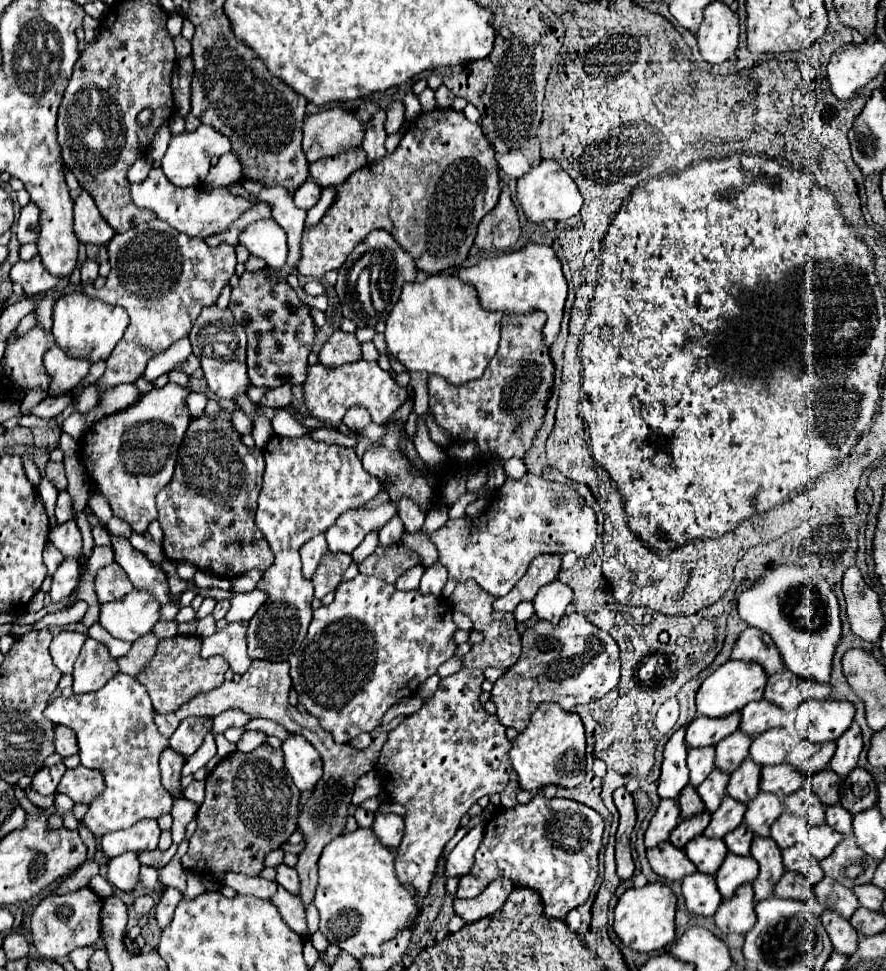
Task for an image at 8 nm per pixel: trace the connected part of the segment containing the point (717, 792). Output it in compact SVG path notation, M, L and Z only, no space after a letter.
M715 768L699 786L697 786L697 792L701 796L701 800L705 802L705 808L713 814L723 796L725 796L725 788L727 788L727 782L729 782L729 776L725 772L721 772L719 768Z

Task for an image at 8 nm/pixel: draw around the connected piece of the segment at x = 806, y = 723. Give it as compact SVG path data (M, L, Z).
M807 700L797 708L797 732L813 742L837 740L853 722L855 706L847 700Z

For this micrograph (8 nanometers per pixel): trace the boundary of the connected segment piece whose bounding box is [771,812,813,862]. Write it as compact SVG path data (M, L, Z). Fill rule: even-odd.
M783 812L773 824L771 824L771 838L777 842L782 855L783 862L783 850L791 848L791 846L797 846L801 850L801 854L811 854L805 846L805 838L807 838L807 832L811 830L807 824L805 818L801 816L795 816L795 814L789 814L789 812Z

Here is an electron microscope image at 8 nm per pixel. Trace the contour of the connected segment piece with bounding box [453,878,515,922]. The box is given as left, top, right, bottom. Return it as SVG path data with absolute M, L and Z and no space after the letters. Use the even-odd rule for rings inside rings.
M497 878L475 898L469 898L469 900L455 898L455 906L453 906L455 914L461 916L465 922L477 922L477 920L497 912L505 904L505 900L513 888L515 886L511 880Z

